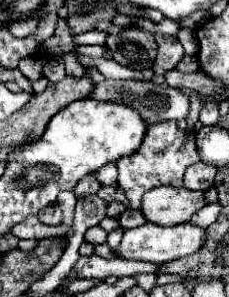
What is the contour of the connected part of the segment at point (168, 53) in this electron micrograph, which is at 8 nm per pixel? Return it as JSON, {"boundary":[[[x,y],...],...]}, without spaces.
{"boundary":[[[161,35],[157,39],[157,45],[159,45],[157,67],[153,67],[153,71],[157,75],[161,75],[161,71],[171,71],[177,65],[177,61],[181,61],[185,51],[183,51],[183,45],[177,39],[173,39],[173,37],[165,39],[165,35]]]}

